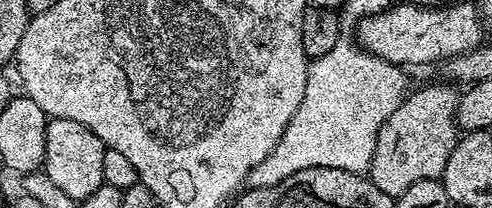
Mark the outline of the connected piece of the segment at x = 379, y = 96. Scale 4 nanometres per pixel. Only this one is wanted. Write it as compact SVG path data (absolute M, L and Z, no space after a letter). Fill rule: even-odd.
M339 39L329 54L308 63L301 106L297 106L297 114L293 114L269 158L247 176L247 188L277 186L277 182L310 168L336 168L360 174L370 169L377 133L385 118L397 110L409 85L400 65L385 62L360 48L354 39L347 39Z

